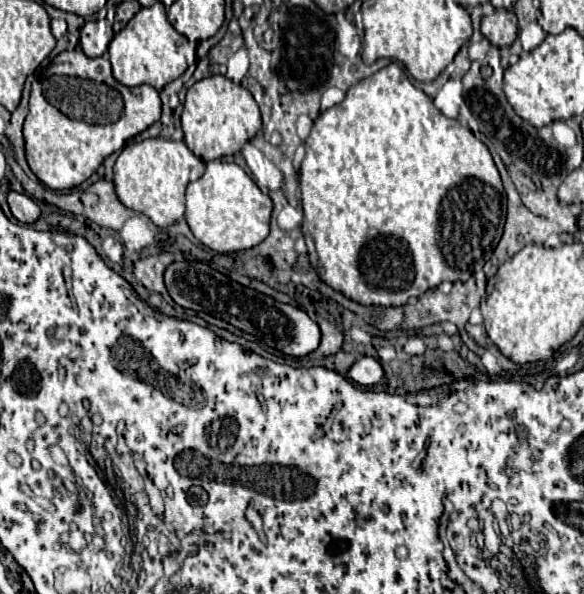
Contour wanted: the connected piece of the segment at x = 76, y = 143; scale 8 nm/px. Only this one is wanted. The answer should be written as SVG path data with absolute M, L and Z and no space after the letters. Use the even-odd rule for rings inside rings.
M77 47L73 51L59 53L45 71L41 71L39 79L32 83L29 98L29 115L25 117L23 137L25 137L25 153L31 171L37 175L41 183L49 189L65 191L79 187L85 179L89 179L97 167L109 157L113 151L121 149L129 139L145 131L161 117L161 99L157 89L151 85L139 85L135 89L121 85L115 81L111 73L111 63L103 57L89 59Z

